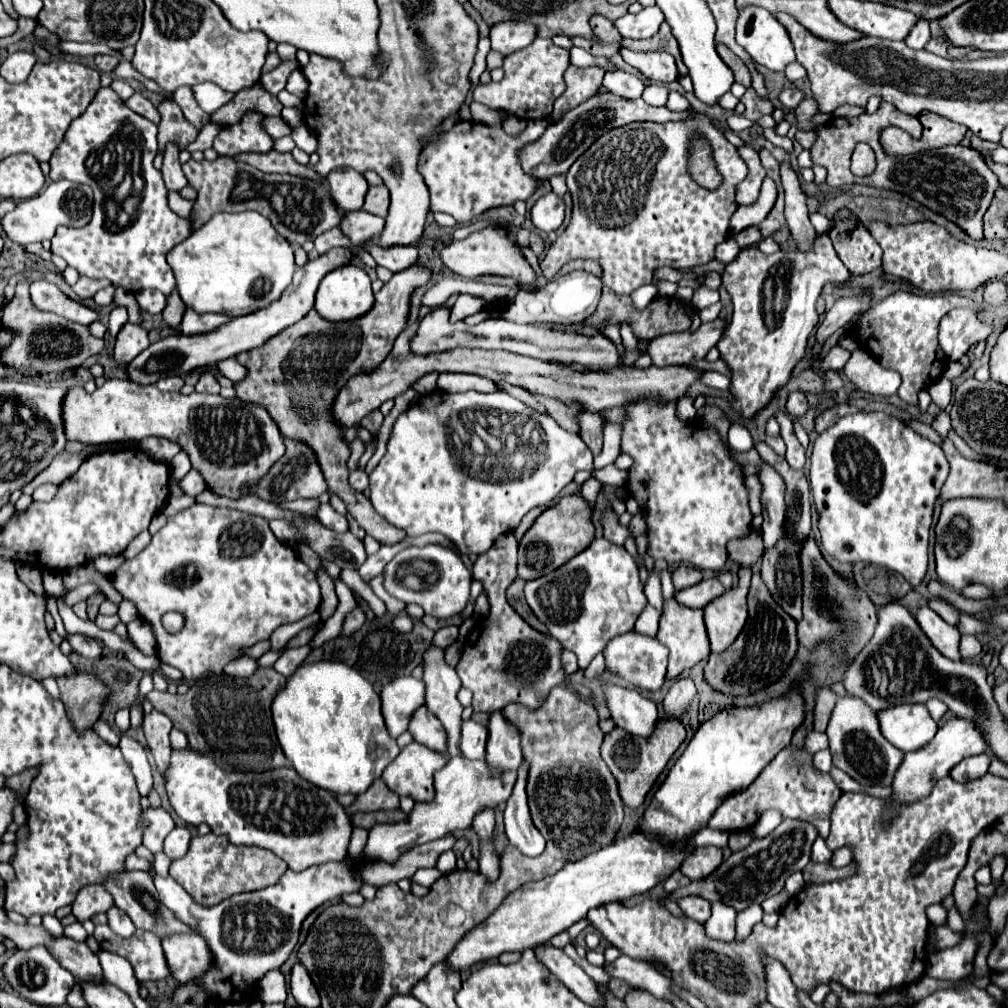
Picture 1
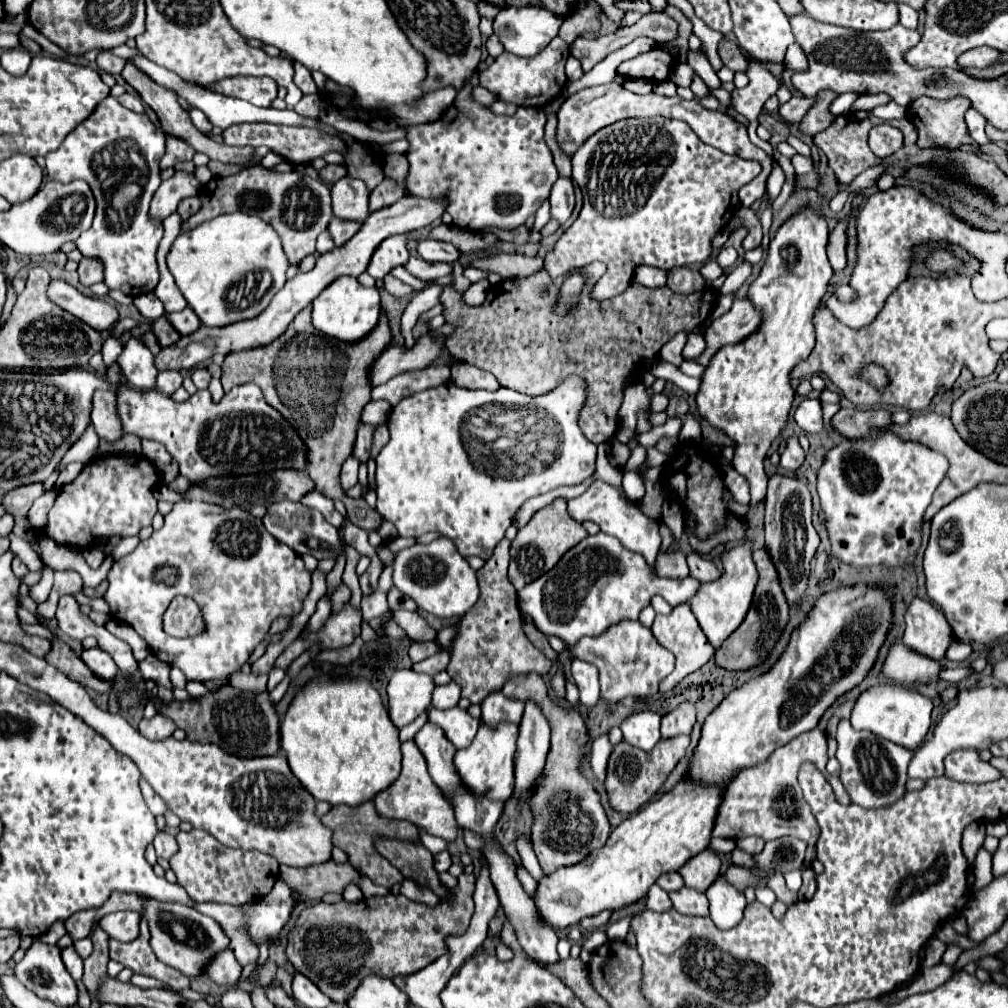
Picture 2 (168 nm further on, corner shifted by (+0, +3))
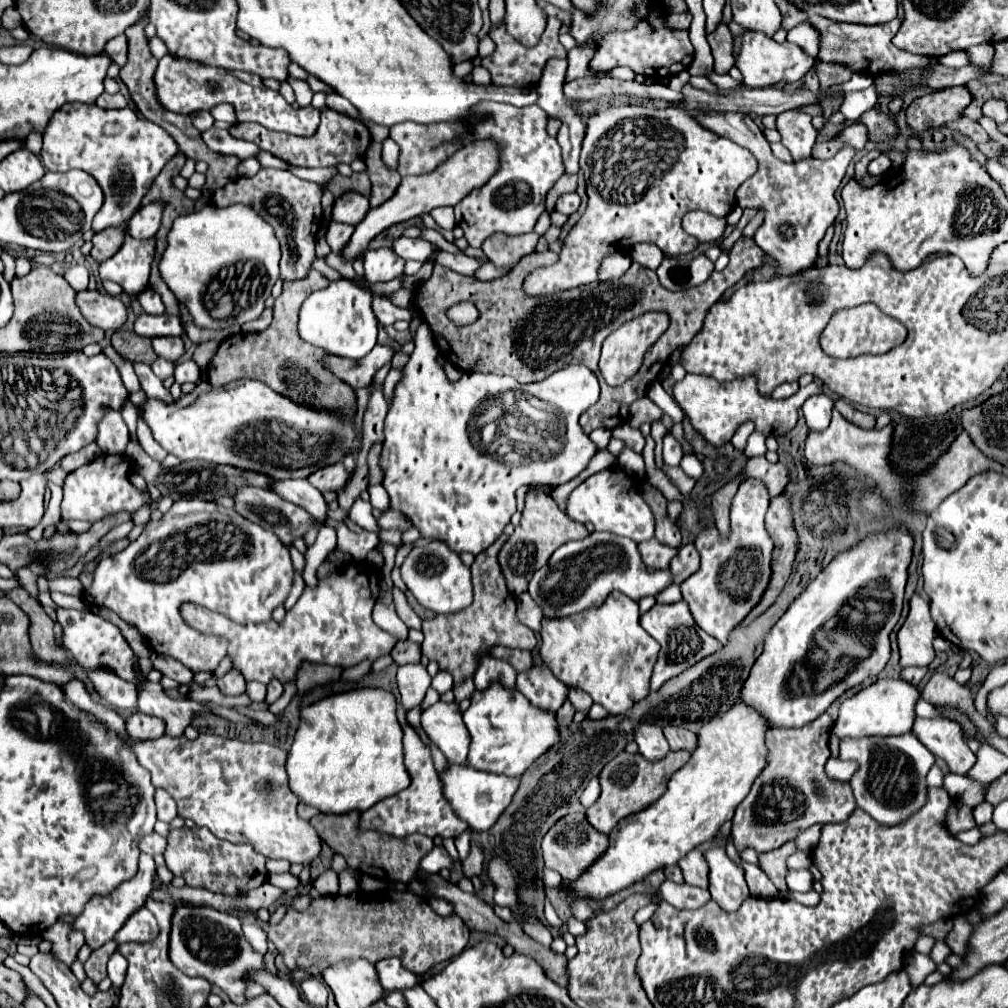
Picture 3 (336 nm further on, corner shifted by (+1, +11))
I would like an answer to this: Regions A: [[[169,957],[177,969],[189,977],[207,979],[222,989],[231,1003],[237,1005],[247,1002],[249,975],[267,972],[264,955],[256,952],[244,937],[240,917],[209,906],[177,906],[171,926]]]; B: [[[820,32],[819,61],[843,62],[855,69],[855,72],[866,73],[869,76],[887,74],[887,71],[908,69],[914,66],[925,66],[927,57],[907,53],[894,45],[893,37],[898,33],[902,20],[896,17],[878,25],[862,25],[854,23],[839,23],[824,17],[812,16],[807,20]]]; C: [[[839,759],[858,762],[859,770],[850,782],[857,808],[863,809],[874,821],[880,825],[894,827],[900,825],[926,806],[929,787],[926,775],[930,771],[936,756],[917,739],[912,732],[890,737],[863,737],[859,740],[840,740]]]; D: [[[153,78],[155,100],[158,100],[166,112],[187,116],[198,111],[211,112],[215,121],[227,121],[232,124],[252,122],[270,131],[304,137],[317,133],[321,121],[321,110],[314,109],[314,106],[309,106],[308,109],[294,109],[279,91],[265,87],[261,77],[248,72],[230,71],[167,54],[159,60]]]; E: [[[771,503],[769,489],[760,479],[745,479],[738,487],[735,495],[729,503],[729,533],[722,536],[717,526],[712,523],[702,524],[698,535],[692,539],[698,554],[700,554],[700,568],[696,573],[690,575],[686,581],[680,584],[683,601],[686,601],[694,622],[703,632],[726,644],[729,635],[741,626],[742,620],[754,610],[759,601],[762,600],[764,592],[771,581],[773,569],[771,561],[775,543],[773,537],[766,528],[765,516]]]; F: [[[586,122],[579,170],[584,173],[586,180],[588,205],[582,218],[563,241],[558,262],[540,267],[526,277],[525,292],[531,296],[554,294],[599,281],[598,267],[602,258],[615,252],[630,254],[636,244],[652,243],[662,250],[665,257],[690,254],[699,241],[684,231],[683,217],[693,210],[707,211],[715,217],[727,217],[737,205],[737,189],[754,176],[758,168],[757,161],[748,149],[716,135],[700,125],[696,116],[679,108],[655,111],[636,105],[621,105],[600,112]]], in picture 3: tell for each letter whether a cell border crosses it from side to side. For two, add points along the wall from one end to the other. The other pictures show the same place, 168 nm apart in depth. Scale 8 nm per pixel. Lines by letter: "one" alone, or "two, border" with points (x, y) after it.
A: one
B: one
C: one
D: two, border (211, 111), (217, 104), (227, 103), (233, 109), (237, 122)
E: one
F: one

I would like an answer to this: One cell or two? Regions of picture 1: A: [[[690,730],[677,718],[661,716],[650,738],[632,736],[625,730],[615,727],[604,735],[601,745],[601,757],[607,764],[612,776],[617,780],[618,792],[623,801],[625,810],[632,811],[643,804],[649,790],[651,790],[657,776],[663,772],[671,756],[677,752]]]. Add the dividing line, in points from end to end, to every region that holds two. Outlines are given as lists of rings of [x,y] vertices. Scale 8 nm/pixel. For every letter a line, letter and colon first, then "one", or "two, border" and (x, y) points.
A: one

